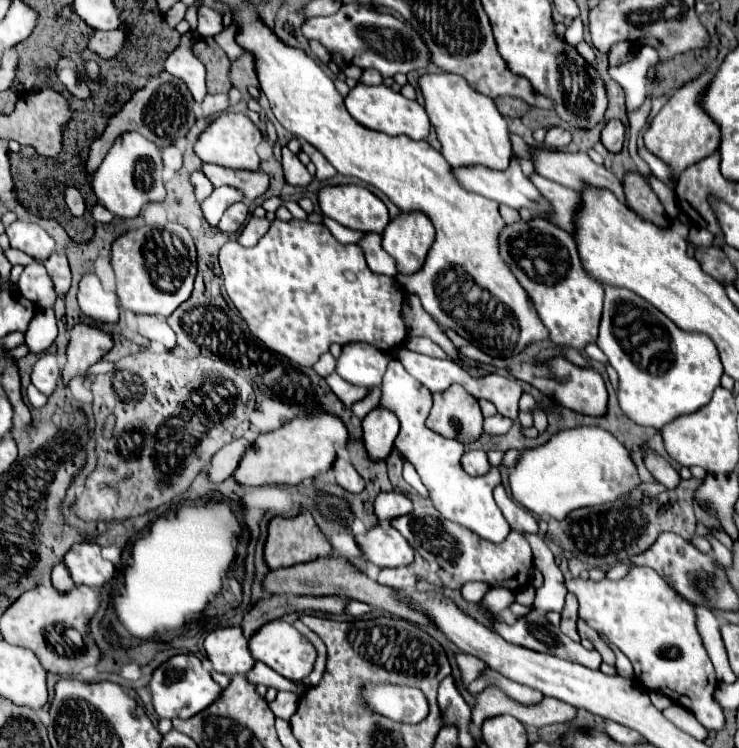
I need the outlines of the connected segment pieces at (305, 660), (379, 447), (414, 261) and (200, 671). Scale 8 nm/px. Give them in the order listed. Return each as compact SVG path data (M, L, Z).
M282 619L270 621L256 631L256 635L250 639L250 653L256 661L266 663L286 679L296 679L296 681L302 681L312 671L316 661L314 647L290 623L284 623Z
M378 405L372 409L364 421L364 445L372 459L386 459L392 451L396 433L398 433L398 417L390 411Z
M402 211L382 233L382 247L396 259L400 273L420 271L432 243L434 225L420 211Z
M174 655L168 661L164 661L158 669L154 669L150 679L150 691L152 691L152 705L158 717L166 719L188 719L208 705L212 705L220 693L222 687L210 677L210 671L206 671L196 655Z

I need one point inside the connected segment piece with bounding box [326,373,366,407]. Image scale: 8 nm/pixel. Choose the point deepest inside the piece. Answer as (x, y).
(346, 393)

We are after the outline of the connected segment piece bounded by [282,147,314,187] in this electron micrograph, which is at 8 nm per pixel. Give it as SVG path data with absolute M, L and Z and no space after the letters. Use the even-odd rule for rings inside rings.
M282 147L282 169L284 169L284 179L288 185L306 187L314 181L308 169L298 161L298 157L288 147Z

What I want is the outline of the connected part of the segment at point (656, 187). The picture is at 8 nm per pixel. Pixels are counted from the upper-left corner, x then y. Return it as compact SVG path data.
M650 173L649 183L664 206L669 218L675 218L680 212L675 192Z

